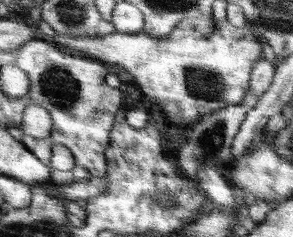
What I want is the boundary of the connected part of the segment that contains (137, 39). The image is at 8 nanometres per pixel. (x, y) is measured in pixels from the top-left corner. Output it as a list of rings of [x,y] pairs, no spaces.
[[[184,19],[173,28],[169,36],[153,37],[142,31],[137,33],[113,32],[98,37],[73,37],[55,34],[57,45],[72,52],[78,51],[82,55],[95,56],[105,64],[117,64],[128,75],[138,88],[147,104],[161,106],[165,116],[177,124],[193,124],[197,120],[217,112],[225,107],[237,106],[249,90],[249,82],[255,77],[254,64],[262,57],[263,44],[249,25],[237,28],[229,21],[205,19]]]

